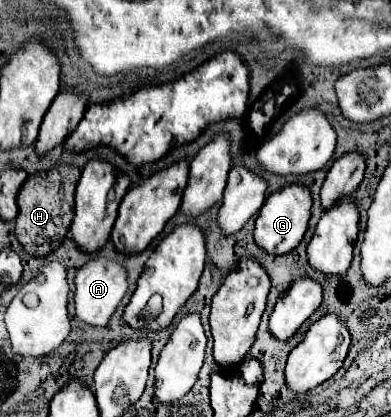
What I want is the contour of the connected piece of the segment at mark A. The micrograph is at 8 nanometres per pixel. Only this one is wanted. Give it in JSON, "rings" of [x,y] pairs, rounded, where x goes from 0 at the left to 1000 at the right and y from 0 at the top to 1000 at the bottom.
{"rings":[[[263,614],[228,624],[192,662],[192,753],[207,772],[233,782],[274,782],[284,753],[325,700],[325,652],[309,633]]]}

